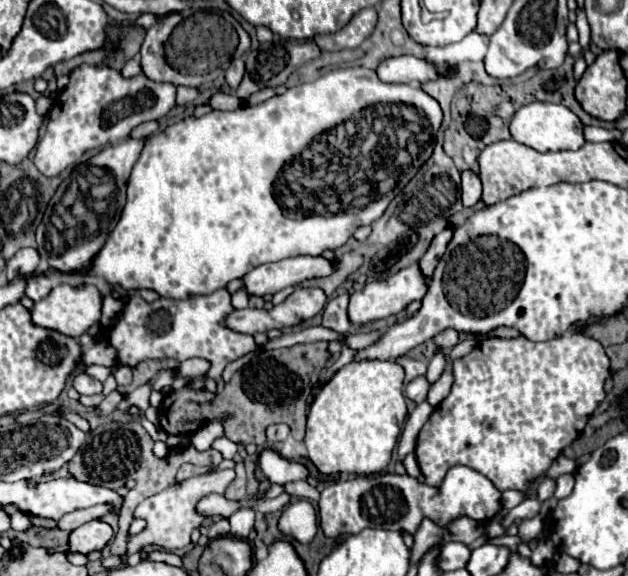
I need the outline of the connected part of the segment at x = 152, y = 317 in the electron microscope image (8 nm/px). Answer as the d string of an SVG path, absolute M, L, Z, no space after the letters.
M218 289L212 295L204 297L188 297L188 299L156 299L154 303L146 303L140 295L130 295L124 305L122 315L118 317L114 329L110 331L110 343L118 349L118 359L122 365L134 367L146 359L166 359L174 357L176 361L202 357L212 363L206 373L208 379L220 379L224 367L230 361L240 359L242 355L256 349L256 341L252 335L236 333L224 325L224 317L232 313L234 307L230 303L228 289Z

